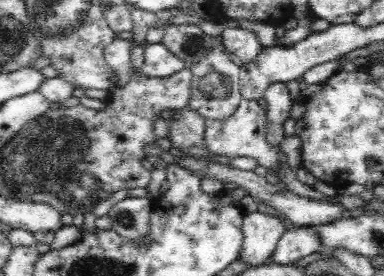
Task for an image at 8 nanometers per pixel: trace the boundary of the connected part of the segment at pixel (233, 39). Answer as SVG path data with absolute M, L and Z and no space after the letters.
M228 26L220 34L220 37L226 51L235 53L241 59L241 63L246 64L253 61L263 51L256 34L242 27L233 28Z

